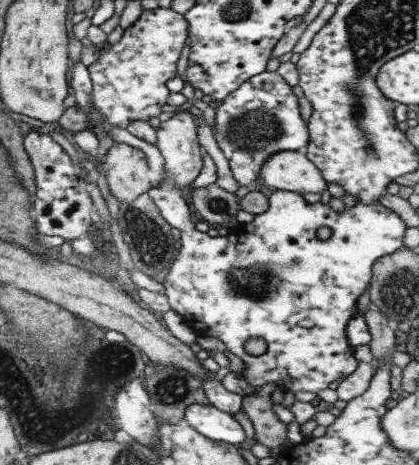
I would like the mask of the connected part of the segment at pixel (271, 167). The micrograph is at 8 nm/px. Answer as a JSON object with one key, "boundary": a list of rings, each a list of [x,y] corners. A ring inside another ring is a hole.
{"boundary":[[[282,150],[270,154],[262,163],[257,183],[267,188],[303,193],[321,193],[327,181],[304,152]]]}

